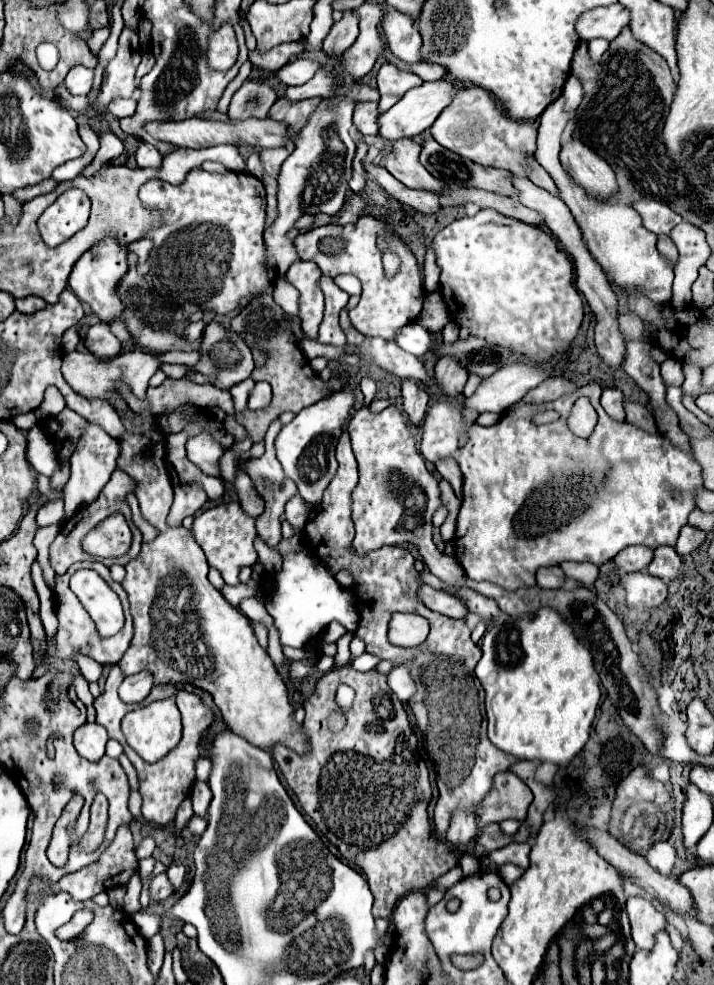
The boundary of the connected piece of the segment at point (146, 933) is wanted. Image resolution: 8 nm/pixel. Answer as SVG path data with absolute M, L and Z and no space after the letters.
M146 910L136 912L136 914L132 916L132 920L134 920L136 928L140 930L140 934L142 934L146 940L150 940L150 938L160 930L160 924L162 924L162 916L158 918L158 916L154 916L154 914L148 914Z

